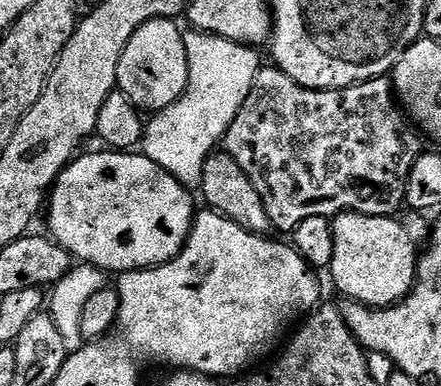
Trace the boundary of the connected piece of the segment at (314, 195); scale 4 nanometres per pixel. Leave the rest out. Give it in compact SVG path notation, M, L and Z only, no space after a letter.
M259 68L248 99L244 99L240 111L236 111L236 117L226 131L224 152L240 167L240 171L244 171L244 175L248 175L252 187L260 191L260 199L268 211L271 226L275 230L279 229L280 232L290 235L293 234L296 227L300 227L300 223L304 223L304 219L313 217L333 219L339 213L363 213L369 217L394 217L403 208L406 200L406 180L416 159L420 156L420 148L418 149L419 134L412 128L411 122L400 108L391 78L389 76L373 77L371 81L361 81L358 85L350 85L343 90L306 89L292 79L288 79L288 75L281 73L278 68L269 68Z

